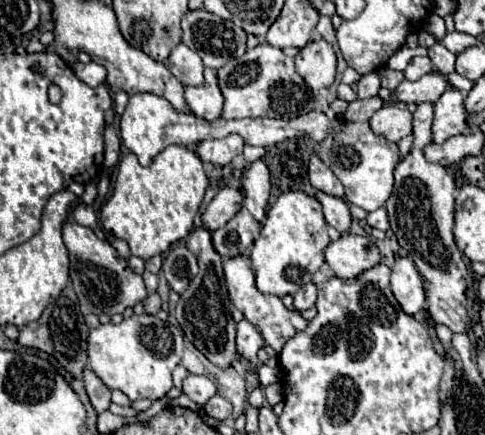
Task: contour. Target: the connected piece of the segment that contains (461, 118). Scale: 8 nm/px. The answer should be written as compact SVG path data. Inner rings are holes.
M447 89L435 103L433 143L445 143L453 135L463 135L469 129L465 97L457 89Z

